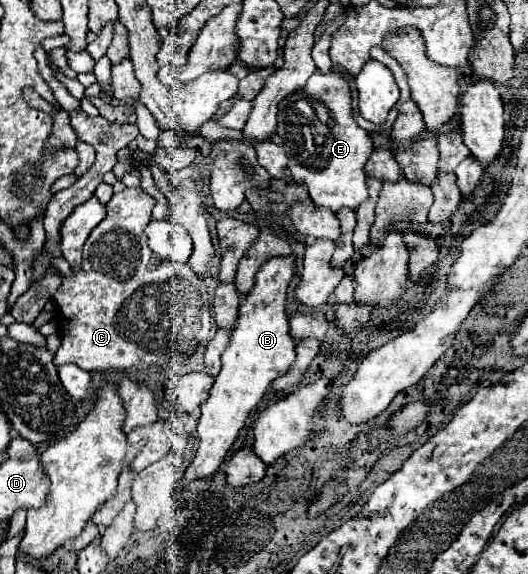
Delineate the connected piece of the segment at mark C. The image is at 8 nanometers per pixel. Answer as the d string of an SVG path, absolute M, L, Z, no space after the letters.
M125 189L121 193L115 193L111 197L111 201L107 203L107 217L105 221L101 221L101 225L97 225L97 229L93 229L93 233L89 235L89 239L83 245L83 263L81 263L81 273L73 273L71 277L63 277L61 287L57 289L57 293L53 295L55 303L57 303L57 313L59 313L59 335L61 335L61 347L55 353L55 365L67 365L67 363L75 363L85 371L119 371L123 375L133 375L137 381L147 381L149 373L167 373L167 371L177 371L179 375L183 375L189 357L197 351L199 343L205 341L209 337L211 331L211 309L209 309L209 301L207 301L207 287L203 283L203 279L199 279L193 269L189 265L183 263L171 263L171 261L161 261L161 257L157 257L149 245L147 245L147 237L143 233L145 225L149 225L151 221L151 211L155 207L155 199L149 197L147 193L139 191L139 189Z

